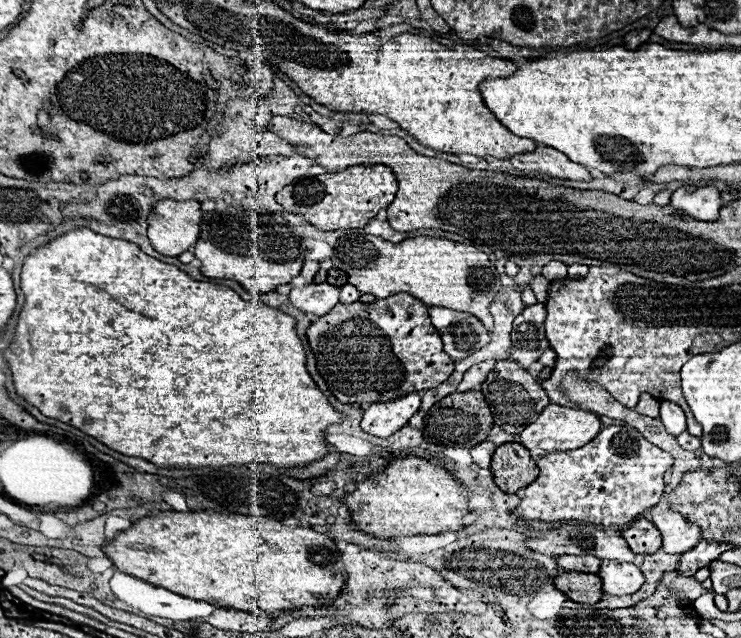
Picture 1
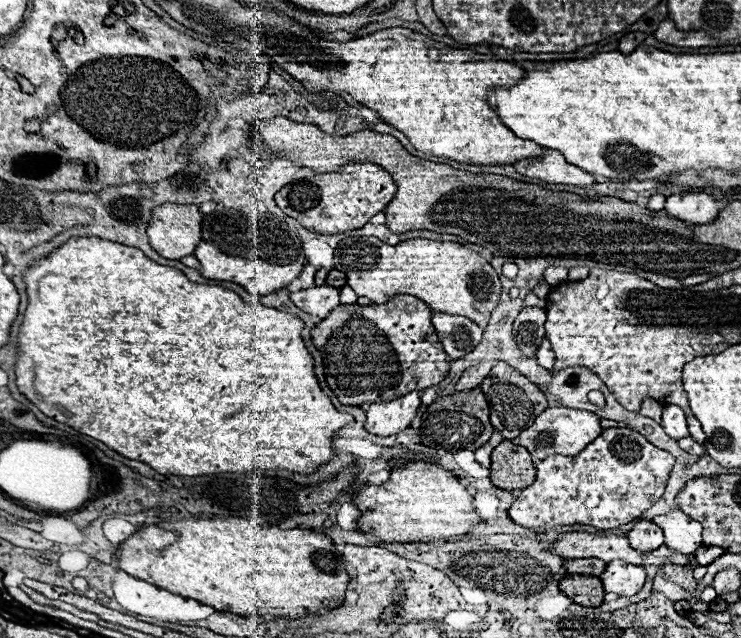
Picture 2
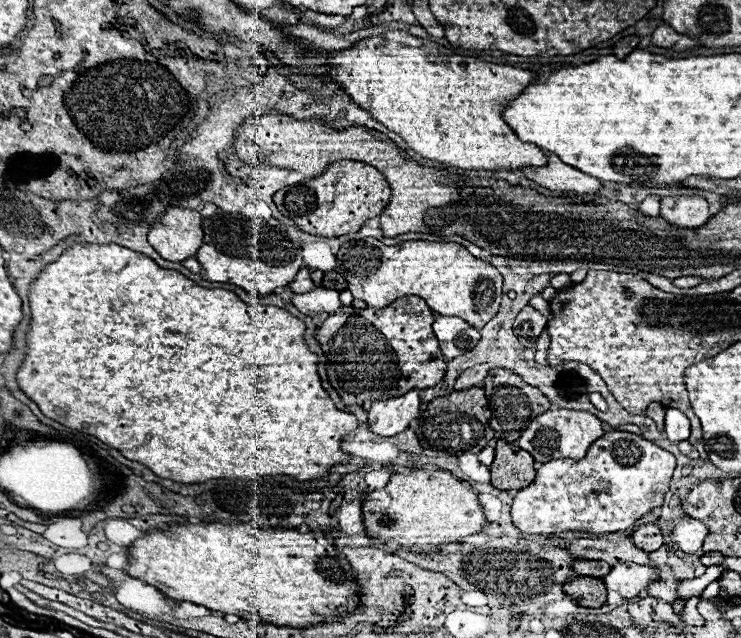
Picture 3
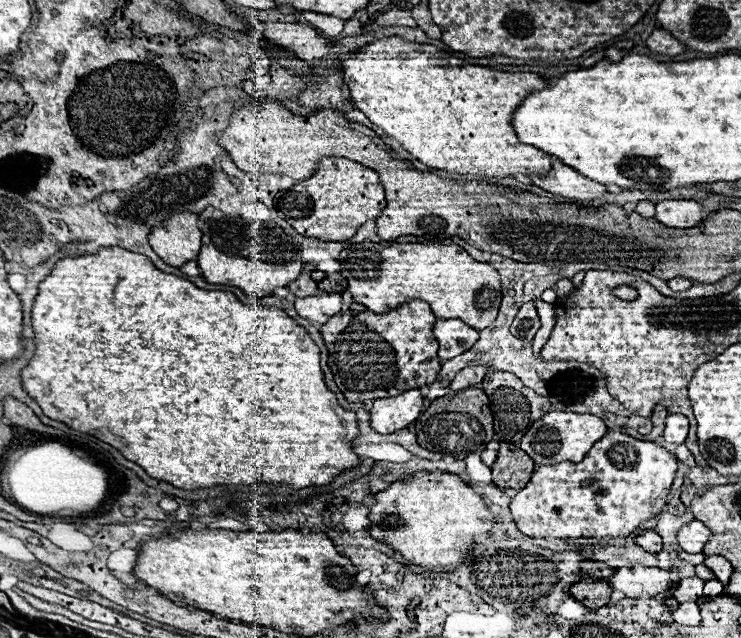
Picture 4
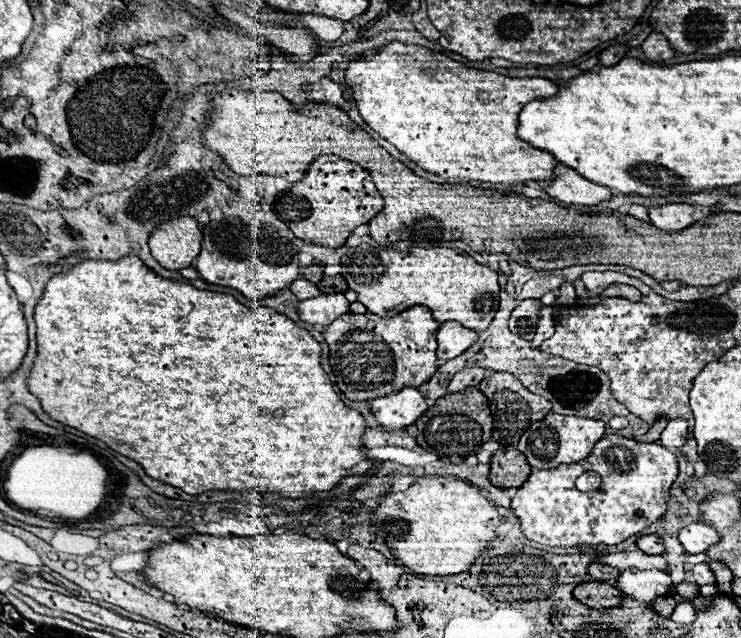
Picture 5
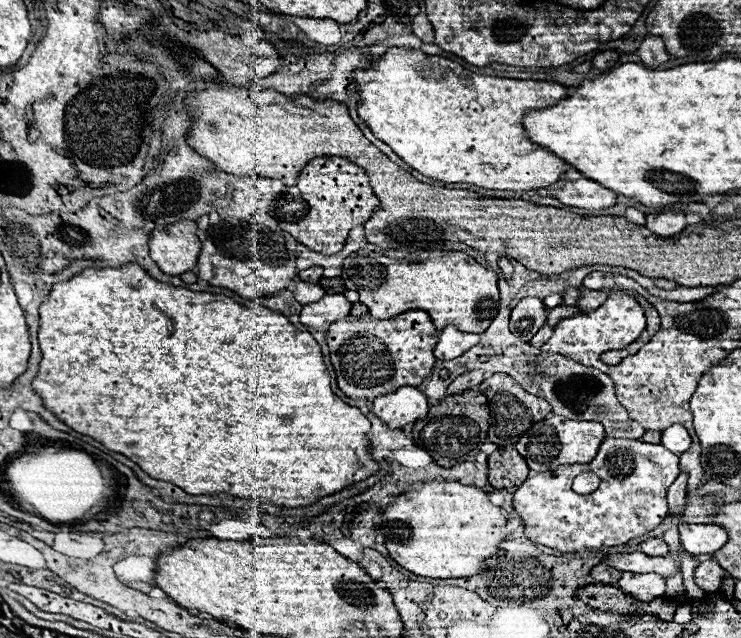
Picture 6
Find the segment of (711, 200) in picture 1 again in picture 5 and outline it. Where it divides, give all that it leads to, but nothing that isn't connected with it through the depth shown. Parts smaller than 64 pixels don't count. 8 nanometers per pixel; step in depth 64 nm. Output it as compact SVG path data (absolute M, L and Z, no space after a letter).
M662 204L650 210L650 224L664 232L678 232L692 224L694 208L690 204Z

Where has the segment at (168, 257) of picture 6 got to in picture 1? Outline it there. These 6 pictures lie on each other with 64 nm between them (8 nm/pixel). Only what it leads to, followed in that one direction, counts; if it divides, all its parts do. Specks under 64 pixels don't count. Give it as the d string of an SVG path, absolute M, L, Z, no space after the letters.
M160 200L148 216L150 244L164 256L180 256L198 242L200 218L198 202Z

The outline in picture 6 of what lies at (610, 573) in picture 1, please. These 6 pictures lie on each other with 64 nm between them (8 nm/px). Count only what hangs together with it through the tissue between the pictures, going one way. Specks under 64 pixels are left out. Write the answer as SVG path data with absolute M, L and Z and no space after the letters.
M624 572L618 580L622 592L630 592L630 596L638 596L638 600L654 600L664 596L666 580L658 574L632 574Z

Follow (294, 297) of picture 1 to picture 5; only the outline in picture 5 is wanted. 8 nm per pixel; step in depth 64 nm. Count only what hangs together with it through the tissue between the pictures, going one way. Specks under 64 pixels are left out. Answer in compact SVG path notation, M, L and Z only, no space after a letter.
M322 294L312 300L302 300L298 304L298 314L304 322L316 326L318 330L324 330L342 314L350 312L350 302L344 298L344 294Z

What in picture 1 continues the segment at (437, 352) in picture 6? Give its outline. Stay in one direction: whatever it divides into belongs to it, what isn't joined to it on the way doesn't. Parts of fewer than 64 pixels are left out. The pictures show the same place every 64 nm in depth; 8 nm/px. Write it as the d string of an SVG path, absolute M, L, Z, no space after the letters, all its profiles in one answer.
M428 308L432 324L444 342L444 352L454 360L470 356L488 342L488 330L466 312L450 312L448 308Z

